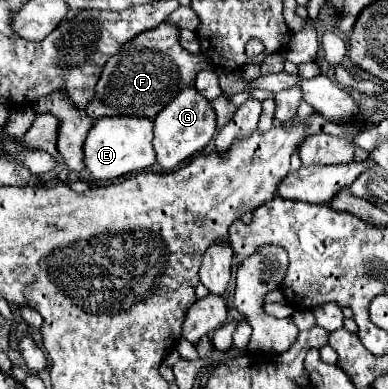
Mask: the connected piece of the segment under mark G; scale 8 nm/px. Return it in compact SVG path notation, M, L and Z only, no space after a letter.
M195 88L181 90L181 94L177 94L177 98L173 98L173 102L169 102L169 106L165 106L165 110L161 110L155 118L153 146L157 152L159 166L165 170L177 168L183 160L201 152L213 138L215 130L217 130L217 122L211 102Z

